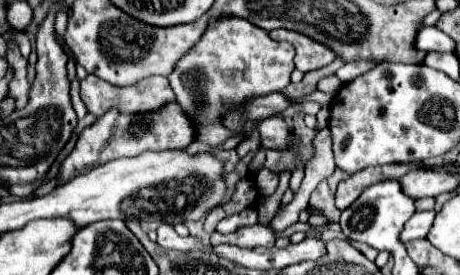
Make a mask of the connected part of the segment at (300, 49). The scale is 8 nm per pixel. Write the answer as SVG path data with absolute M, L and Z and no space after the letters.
M277 28L277 30L271 30L269 36L273 40L287 40L287 42L291 42L295 46L295 50L297 50L295 66L301 72L309 72L309 70L323 68L323 66L331 64L337 58L337 54L331 48L327 48L327 46L311 40L309 36L303 36L299 32L293 32L293 30Z

